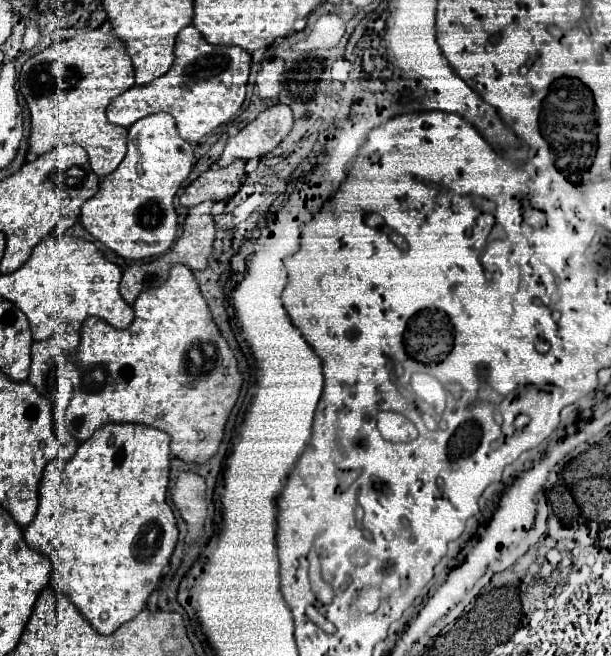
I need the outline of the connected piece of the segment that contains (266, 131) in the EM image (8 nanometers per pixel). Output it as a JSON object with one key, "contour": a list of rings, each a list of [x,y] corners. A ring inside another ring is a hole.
{"contour":[[[275,104],[263,110],[253,122],[249,122],[237,136],[227,140],[227,146],[217,160],[219,166],[229,166],[233,160],[251,160],[265,156],[275,150],[277,144],[291,132],[293,128],[293,112],[285,104]]]}

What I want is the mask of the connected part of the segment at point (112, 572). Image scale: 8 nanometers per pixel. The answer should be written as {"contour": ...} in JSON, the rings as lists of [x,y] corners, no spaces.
{"contour":[[[107,424],[79,444],[63,474],[43,471],[39,510],[31,526],[25,528],[25,542],[51,560],[49,584],[51,575],[51,582],[71,598],[101,634],[115,632],[123,622],[129,622],[147,606],[149,594],[159,584],[163,568],[177,544],[177,520],[167,504],[171,464],[169,440],[169,434],[153,426]]]}

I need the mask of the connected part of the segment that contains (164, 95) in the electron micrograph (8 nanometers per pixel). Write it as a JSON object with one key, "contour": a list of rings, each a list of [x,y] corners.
{"contour":[[[187,26],[177,34],[175,62],[171,70],[151,84],[133,86],[113,98],[107,106],[107,118],[119,126],[131,126],[149,114],[169,112],[177,122],[179,136],[187,142],[199,142],[203,134],[213,132],[241,110],[249,64],[251,54],[243,48],[209,44],[195,26]]]}

